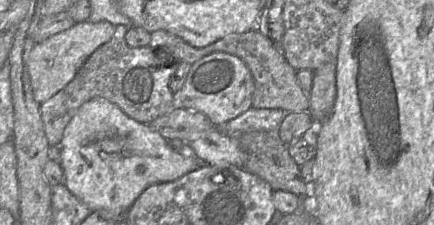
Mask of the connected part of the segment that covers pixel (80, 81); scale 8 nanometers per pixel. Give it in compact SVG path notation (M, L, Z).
M117 25L113 37L87 58L76 76L62 90L40 104L45 134L51 146L58 147L60 145L67 124L80 106L95 97L107 99L116 104L130 118L145 124L150 124L155 119L169 113L177 105L176 93L170 89L170 79L179 63L176 62L172 66L160 65L155 50L149 45L137 48L129 47L125 41L127 31L128 27Z

